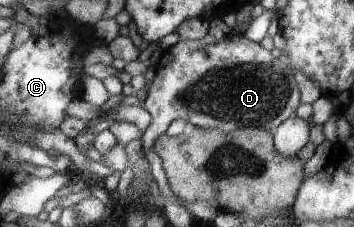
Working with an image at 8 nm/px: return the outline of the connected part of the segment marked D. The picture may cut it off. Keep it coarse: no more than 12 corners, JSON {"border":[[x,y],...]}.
{"border":[[242,33],[181,39],[141,104],[141,140],[156,139],[177,118],[274,131],[300,103],[294,68]]}

